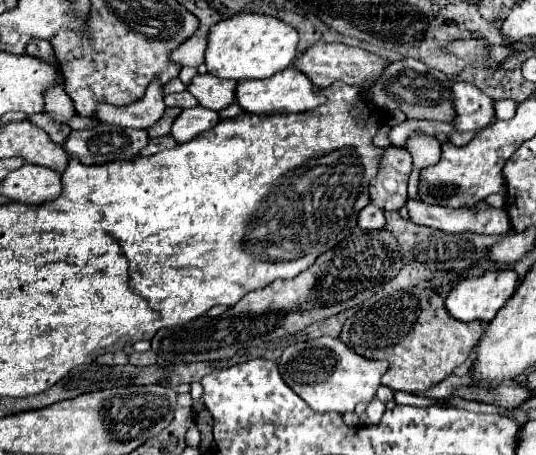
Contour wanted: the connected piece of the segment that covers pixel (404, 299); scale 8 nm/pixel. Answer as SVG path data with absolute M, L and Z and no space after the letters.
M413 287L409 291L397 291L381 301L377 301L371 307L359 309L345 321L343 331L341 331L343 343L347 347L351 347L355 353L359 353L361 357L389 361L389 371L381 379L383 385L391 387L393 391L407 391L407 393L415 393L415 395L431 389L433 385L437 385L439 381L449 377L455 367L465 363L467 357L471 355L473 347L481 339L481 335L483 335L481 321L465 323L465 321L453 319L445 311L443 297L437 295L437 291L429 291L429 289L421 289L421 287Z

